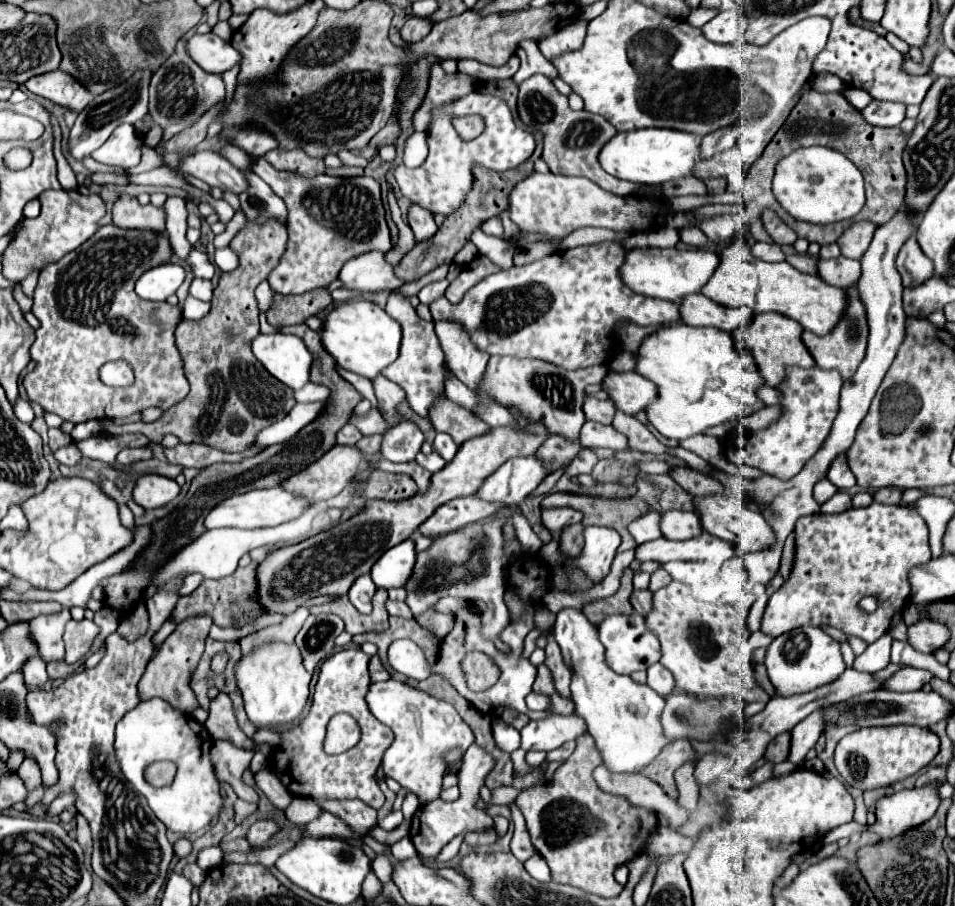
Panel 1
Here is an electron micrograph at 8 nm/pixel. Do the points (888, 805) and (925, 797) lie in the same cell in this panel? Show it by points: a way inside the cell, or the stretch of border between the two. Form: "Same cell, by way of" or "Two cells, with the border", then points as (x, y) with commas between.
Same cell, by way of (907, 806)

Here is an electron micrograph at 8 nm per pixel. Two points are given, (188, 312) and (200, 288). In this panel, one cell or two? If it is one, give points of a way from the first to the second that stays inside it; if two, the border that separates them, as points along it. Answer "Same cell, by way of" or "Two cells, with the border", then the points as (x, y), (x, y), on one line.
Two cells, with the border (189, 295), (194, 296), (196, 299), (202, 300), (203, 302), (210, 303)

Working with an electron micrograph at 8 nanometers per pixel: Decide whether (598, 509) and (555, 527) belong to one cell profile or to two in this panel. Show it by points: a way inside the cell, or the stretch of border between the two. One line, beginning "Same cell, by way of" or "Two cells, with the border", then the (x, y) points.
Two cells, with the border (541, 510), (556, 507), (574, 508), (575, 510), (578, 510), (579, 512), (583, 513), (582, 523)

